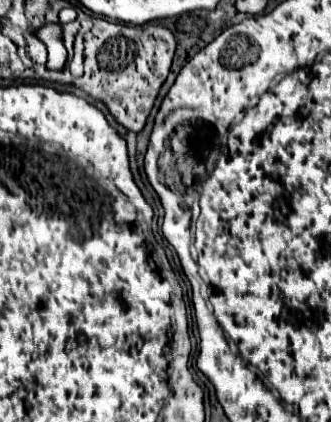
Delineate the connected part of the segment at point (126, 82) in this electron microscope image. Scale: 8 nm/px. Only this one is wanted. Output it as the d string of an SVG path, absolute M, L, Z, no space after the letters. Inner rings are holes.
M93 19L91 31L85 33L85 71L81 77L73 77L71 73L59 71L49 73L43 69L47 81L57 83L69 83L79 89L83 89L93 99L99 99L105 103L113 119L123 125L125 129L139 133L147 121L149 111L153 109L155 97L159 93L159 87L163 85L173 53L175 53L175 37L167 27L161 25L145 25L143 29L137 29L133 25L123 25L115 21L105 19ZM63 73L67 73L63 77Z

